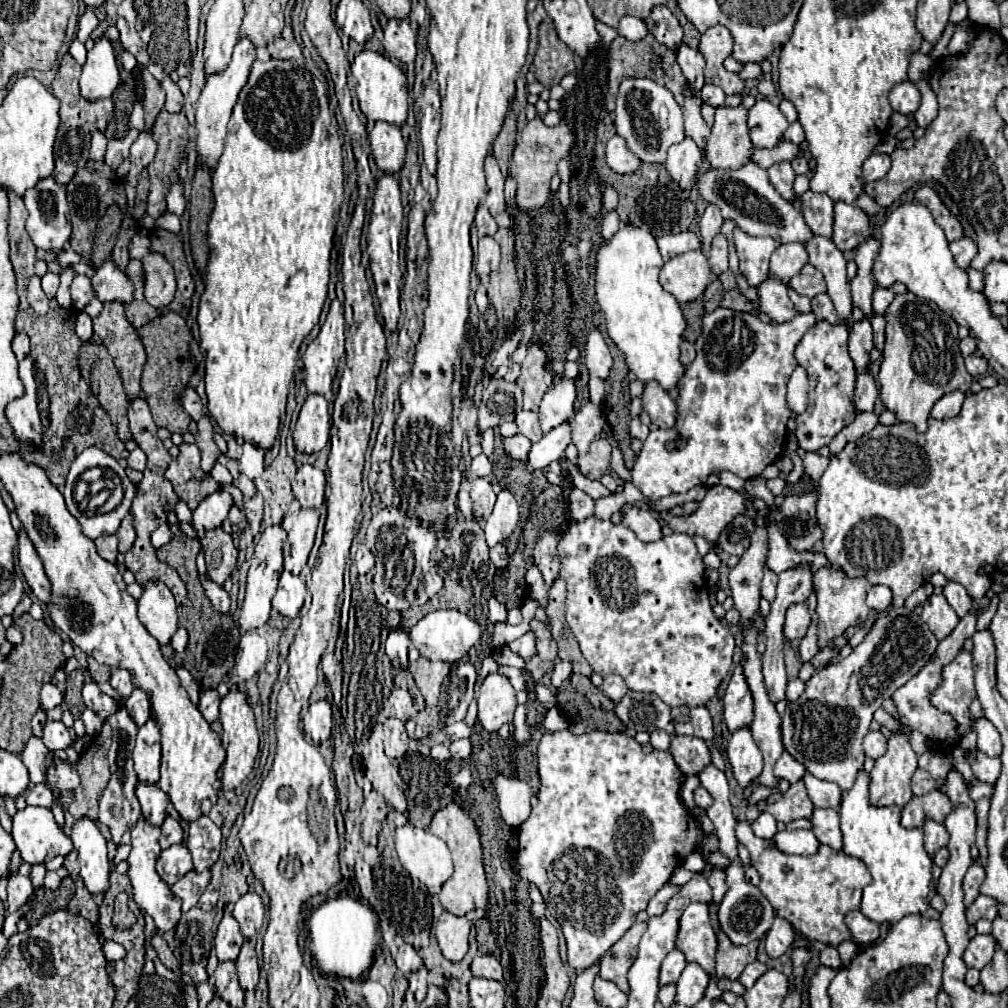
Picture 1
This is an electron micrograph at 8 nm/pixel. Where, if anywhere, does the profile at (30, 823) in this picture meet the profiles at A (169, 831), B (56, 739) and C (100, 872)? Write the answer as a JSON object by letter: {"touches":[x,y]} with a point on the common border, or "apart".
{"A":"apart","B":"apart","C":{"touches":[71,842]}}

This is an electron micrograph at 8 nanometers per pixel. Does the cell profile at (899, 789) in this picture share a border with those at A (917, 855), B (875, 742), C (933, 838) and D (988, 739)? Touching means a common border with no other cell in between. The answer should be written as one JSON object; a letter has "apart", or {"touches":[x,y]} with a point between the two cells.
{"A":{"touches":[877,805]},"B":{"touches":[885,751]},"C":"apart","D":"apart"}

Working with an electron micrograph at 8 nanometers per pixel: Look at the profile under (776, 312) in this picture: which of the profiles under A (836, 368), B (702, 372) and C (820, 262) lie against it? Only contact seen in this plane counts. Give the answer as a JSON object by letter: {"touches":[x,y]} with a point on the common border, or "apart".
{"A":"apart","B":{"touches":[786,321]},"C":"apart"}

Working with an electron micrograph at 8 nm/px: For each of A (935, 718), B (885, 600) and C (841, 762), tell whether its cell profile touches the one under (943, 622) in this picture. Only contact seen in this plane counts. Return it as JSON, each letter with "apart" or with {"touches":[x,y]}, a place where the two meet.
{"A":{"touches":[951,631]},"B":"apart","C":{"touches":[929,628]}}

